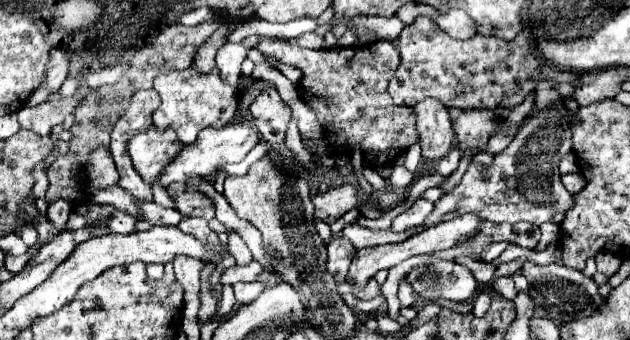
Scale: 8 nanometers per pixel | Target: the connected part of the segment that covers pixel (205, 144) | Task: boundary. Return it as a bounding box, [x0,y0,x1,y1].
[156,118,260,188]

